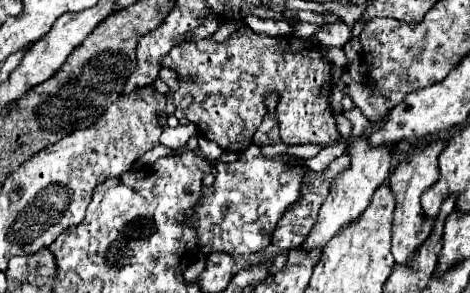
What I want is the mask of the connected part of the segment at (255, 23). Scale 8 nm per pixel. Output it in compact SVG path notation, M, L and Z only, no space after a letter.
M246 16L244 18L246 26L250 26L254 32L264 32L270 36L286 36L290 34L290 26L286 20L272 20L272 18L256 18L256 16Z

